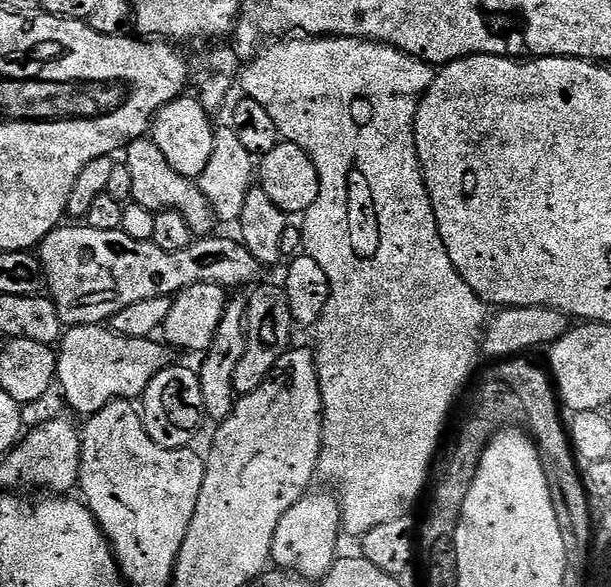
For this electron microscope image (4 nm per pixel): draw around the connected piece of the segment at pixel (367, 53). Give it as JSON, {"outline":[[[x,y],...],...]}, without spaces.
{"outline":[[[291,36],[286,40],[276,41],[274,44],[268,45],[266,49],[255,55],[246,63],[247,66],[243,70],[243,91],[242,93],[248,98],[257,100],[257,104],[261,104],[261,108],[265,108],[265,112],[269,112],[273,124],[277,124],[277,132],[280,139],[284,142],[292,142],[297,144],[297,148],[301,148],[313,160],[313,168],[317,168],[317,176],[319,177],[319,195],[314,204],[310,206],[307,213],[302,215],[301,229],[303,231],[303,250],[306,257],[317,260],[317,264],[321,264],[325,276],[329,276],[329,288],[331,295],[329,296],[329,304],[325,308],[325,312],[319,317],[319,321],[313,327],[313,333],[319,339],[313,343],[315,351],[315,367],[319,373],[319,387],[321,388],[321,400],[323,401],[323,451],[319,453],[319,469],[318,473],[323,474],[336,486],[339,499],[339,507],[341,508],[341,516],[343,517],[342,533],[347,534],[355,540],[361,540],[365,536],[365,532],[369,532],[373,528],[377,528],[377,524],[389,524],[389,520],[397,520],[404,516],[410,515],[411,509],[415,506],[415,501],[419,498],[419,493],[428,485],[427,469],[431,466],[431,457],[435,454],[435,449],[439,446],[439,433],[443,430],[443,425],[447,422],[447,413],[451,410],[451,401],[459,394],[459,389],[467,382],[467,377],[471,374],[471,369],[475,366],[475,357],[481,354],[481,339],[483,337],[484,327],[489,321],[488,303],[478,298],[473,292],[473,288],[469,288],[469,284],[465,284],[465,280],[457,272],[457,268],[453,268],[453,260],[449,260],[449,252],[445,252],[445,244],[439,235],[437,228],[437,220],[433,212],[433,204],[429,200],[429,192],[427,186],[423,183],[423,171],[419,169],[419,157],[417,156],[417,144],[415,143],[415,117],[417,116],[417,108],[419,101],[423,99],[423,93],[433,84],[436,71],[431,63],[422,62],[419,58],[409,56],[400,50],[394,50],[393,47],[387,46],[383,42],[367,42],[364,38],[341,38],[338,36]]]}

